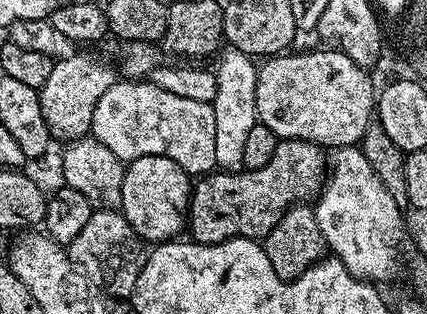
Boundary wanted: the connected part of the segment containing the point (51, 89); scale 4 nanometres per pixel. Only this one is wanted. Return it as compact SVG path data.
M70 54L63 60L56 61L51 70L51 78L41 87L41 109L43 122L46 123L50 137L54 141L67 140L76 142L86 139L93 126L93 111L99 98L115 83L112 76L105 68L96 68L89 60L81 56Z

